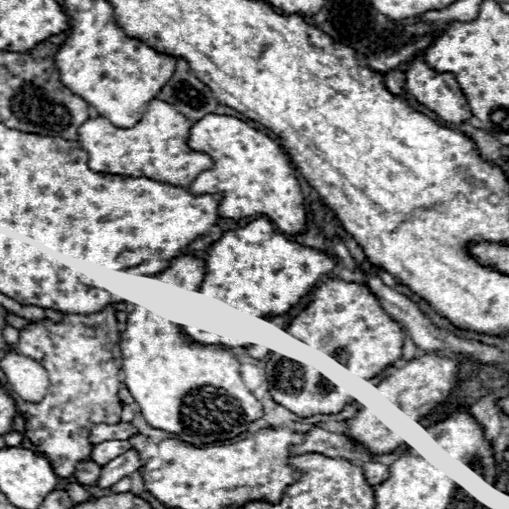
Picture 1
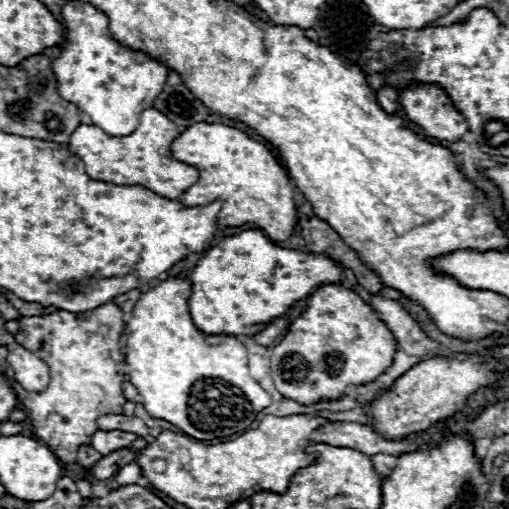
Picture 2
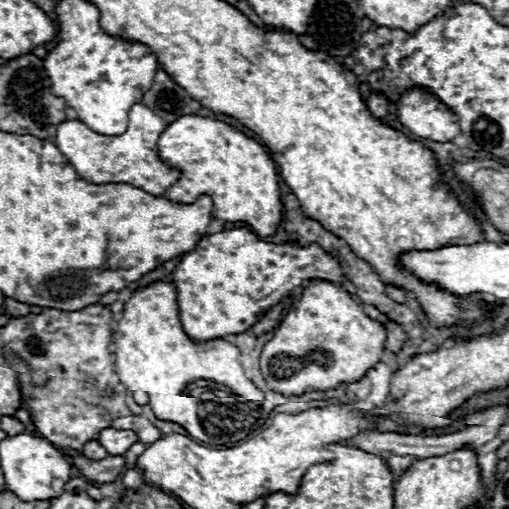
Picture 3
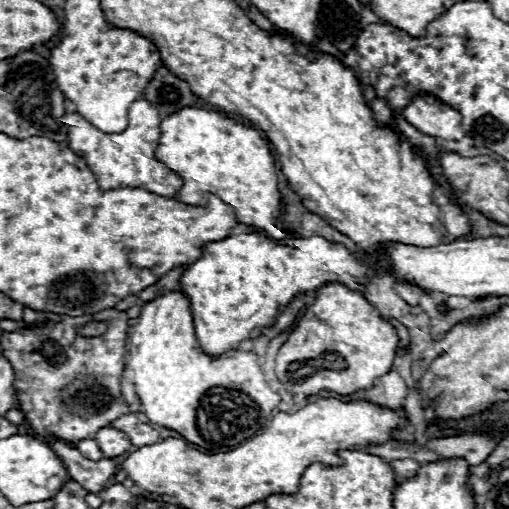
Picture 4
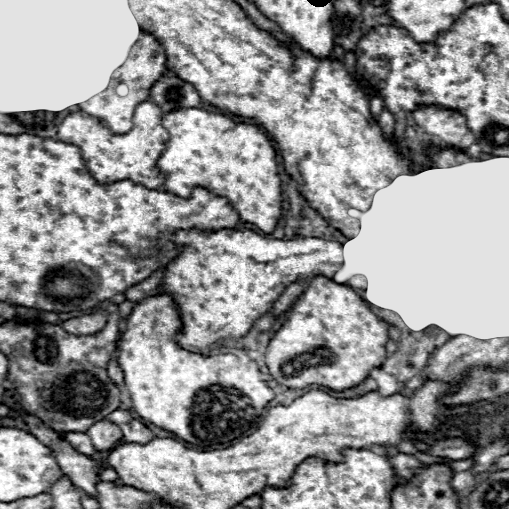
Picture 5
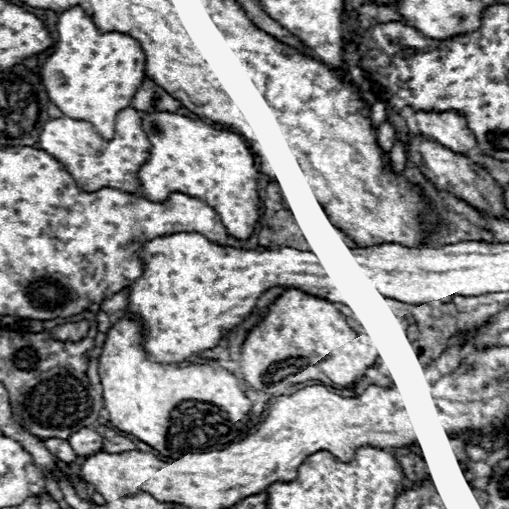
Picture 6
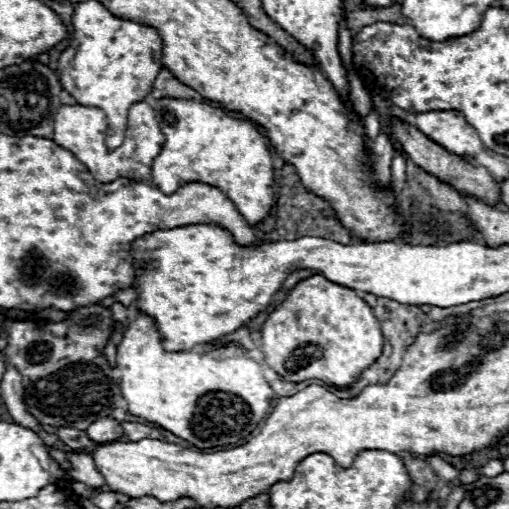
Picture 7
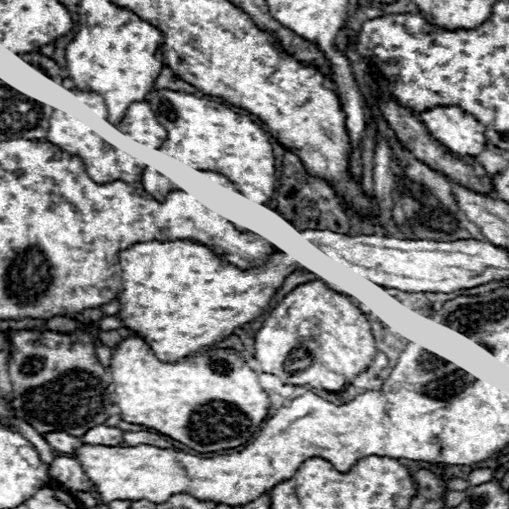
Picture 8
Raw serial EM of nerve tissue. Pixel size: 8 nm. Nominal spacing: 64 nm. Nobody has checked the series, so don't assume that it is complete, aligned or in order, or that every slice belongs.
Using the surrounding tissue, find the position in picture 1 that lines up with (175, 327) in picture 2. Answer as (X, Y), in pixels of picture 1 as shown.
(168, 340)

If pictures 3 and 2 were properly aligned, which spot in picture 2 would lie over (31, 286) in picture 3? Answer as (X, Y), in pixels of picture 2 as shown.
(41, 287)

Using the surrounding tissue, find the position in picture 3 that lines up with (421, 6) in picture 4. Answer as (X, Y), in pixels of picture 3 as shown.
(418, 9)

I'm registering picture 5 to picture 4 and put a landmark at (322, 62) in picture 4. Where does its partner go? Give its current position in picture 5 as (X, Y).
(329, 66)

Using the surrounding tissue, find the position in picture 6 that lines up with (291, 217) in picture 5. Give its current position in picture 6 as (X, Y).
(270, 228)

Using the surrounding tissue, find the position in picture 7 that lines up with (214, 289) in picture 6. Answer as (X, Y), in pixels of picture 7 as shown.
(238, 277)

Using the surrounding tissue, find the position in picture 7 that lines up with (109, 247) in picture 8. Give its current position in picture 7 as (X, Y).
(113, 240)

